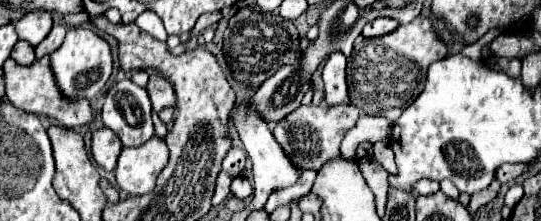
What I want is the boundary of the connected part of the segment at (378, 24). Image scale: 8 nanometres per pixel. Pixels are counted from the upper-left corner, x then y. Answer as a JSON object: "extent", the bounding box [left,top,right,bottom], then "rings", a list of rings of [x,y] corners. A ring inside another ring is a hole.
{"extent":[363,18,399,38],"rings":[[[377,18],[373,22],[369,22],[365,28],[363,28],[363,36],[365,38],[375,38],[375,36],[385,36],[389,32],[393,32],[399,24],[393,20],[393,18]]]}

